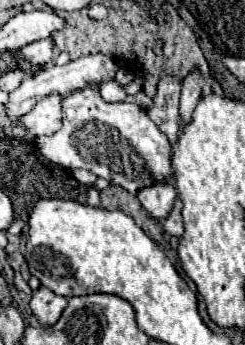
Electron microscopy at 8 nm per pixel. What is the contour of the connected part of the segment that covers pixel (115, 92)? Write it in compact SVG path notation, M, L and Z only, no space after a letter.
M114 79L104 81L104 83L100 85L100 95L102 95L102 99L104 99L104 101L108 101L108 103L124 101L124 99L128 97L128 95L126 95L126 91L124 91L124 87L122 87L118 81L114 81Z

